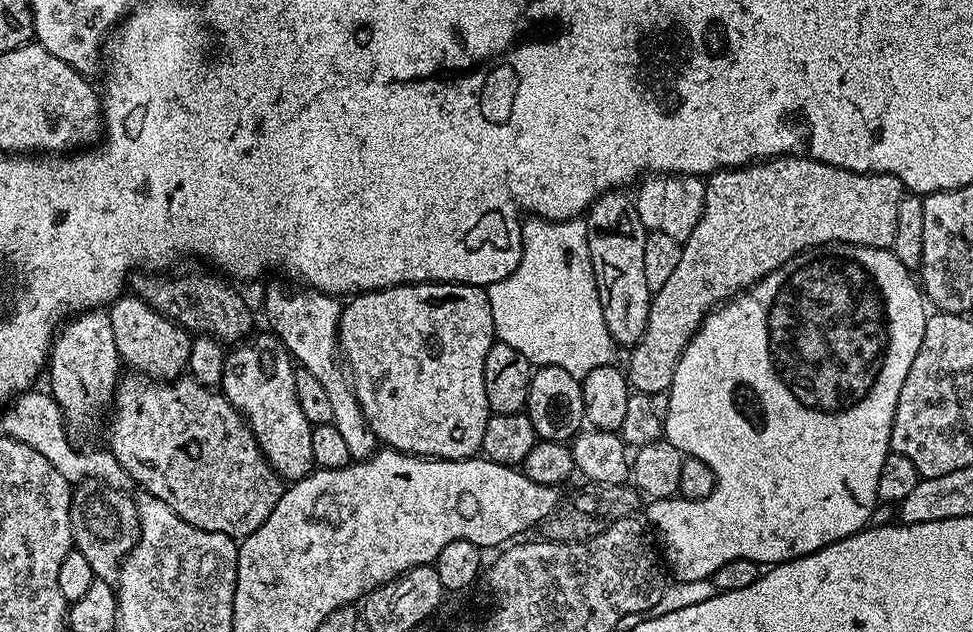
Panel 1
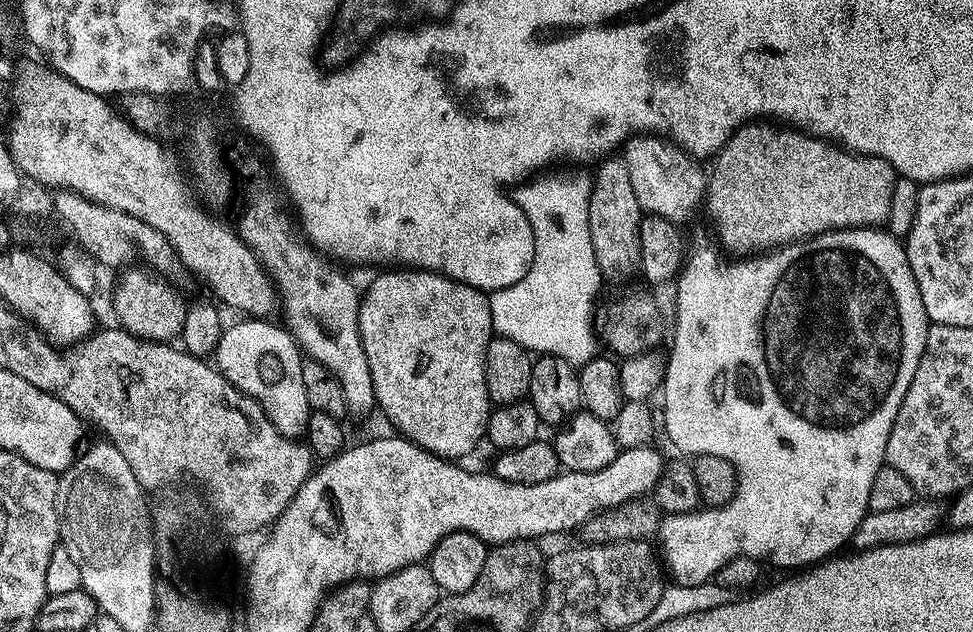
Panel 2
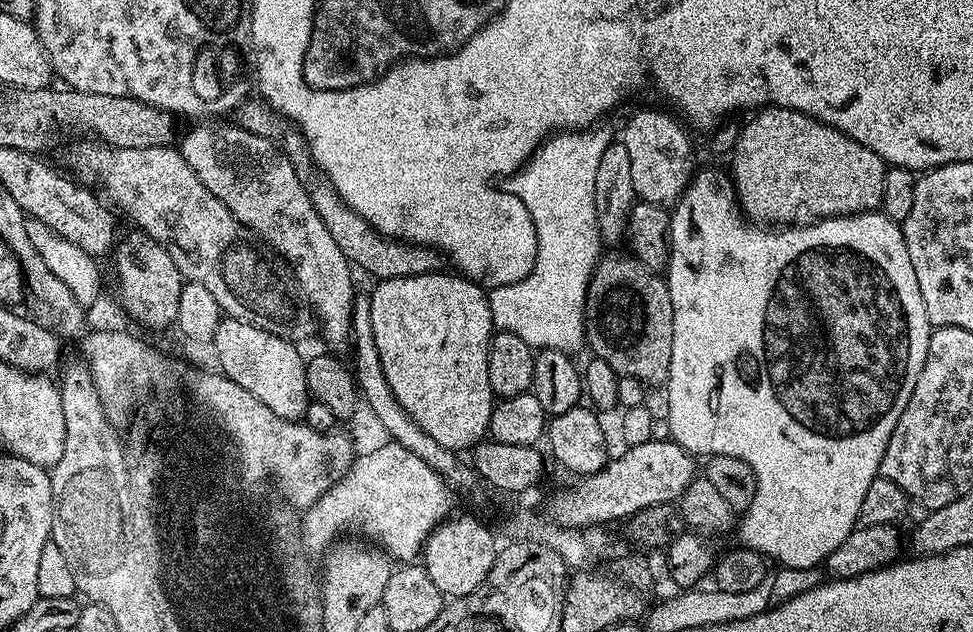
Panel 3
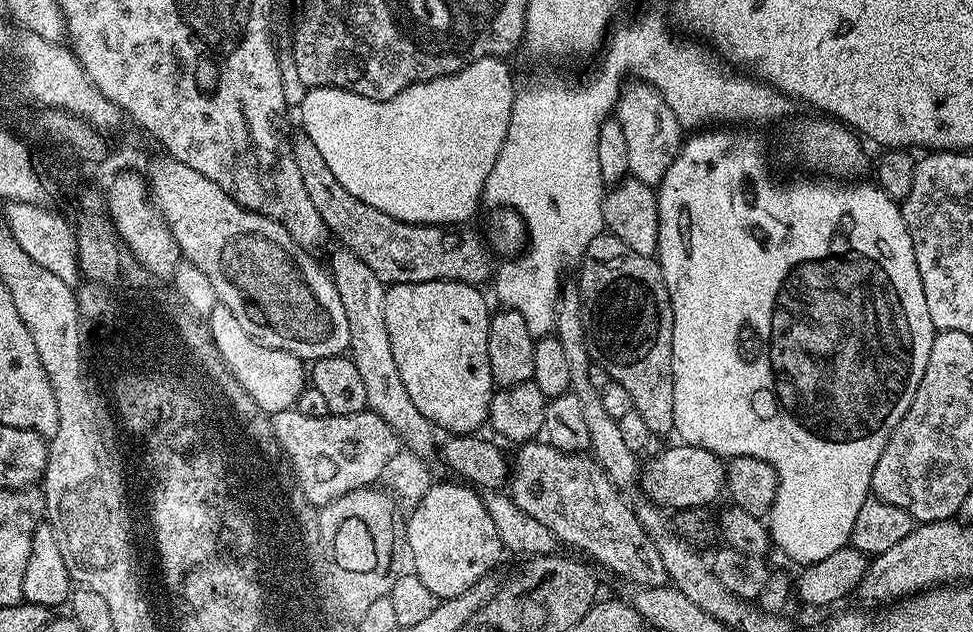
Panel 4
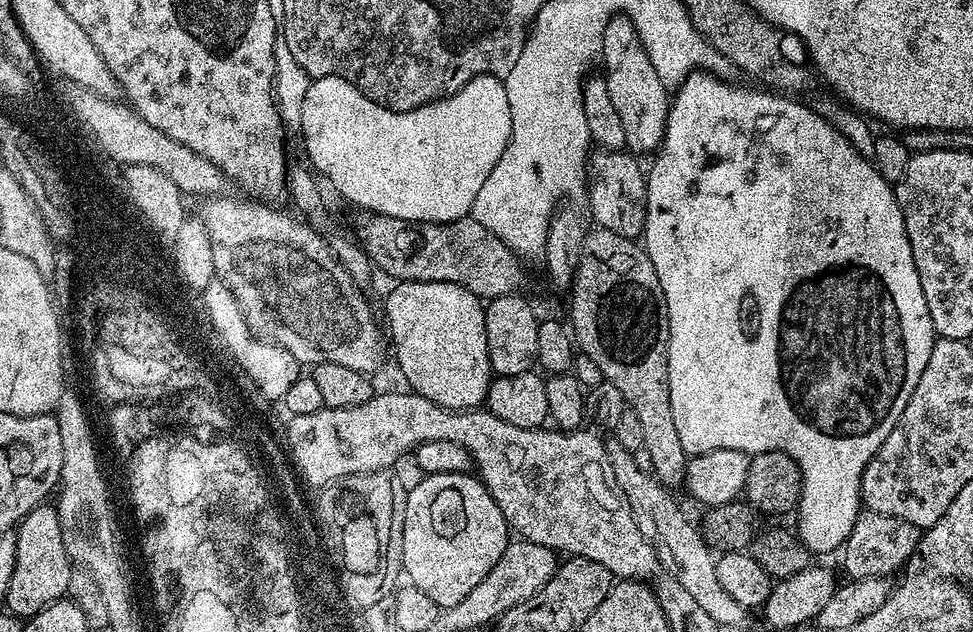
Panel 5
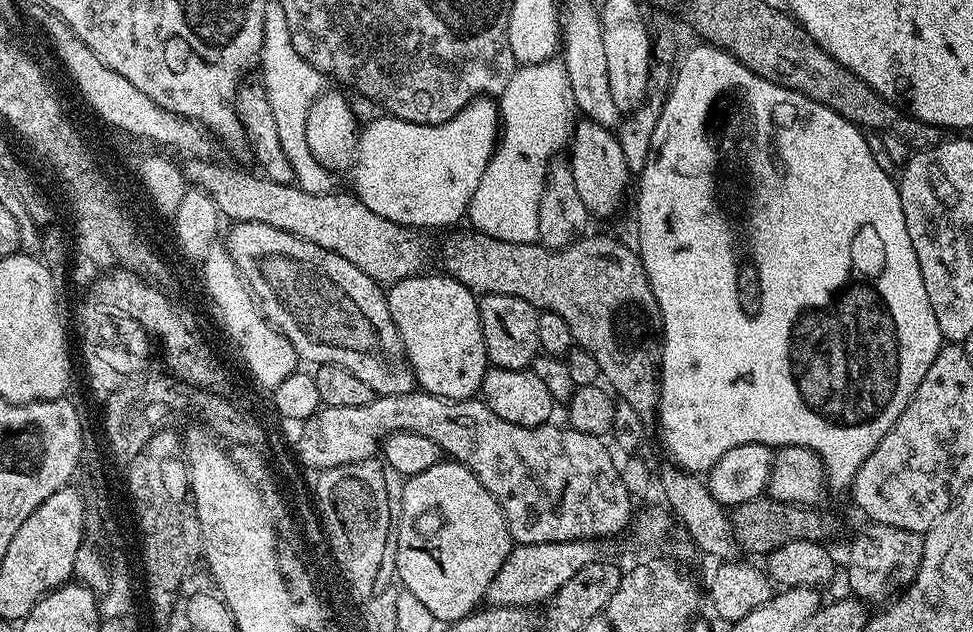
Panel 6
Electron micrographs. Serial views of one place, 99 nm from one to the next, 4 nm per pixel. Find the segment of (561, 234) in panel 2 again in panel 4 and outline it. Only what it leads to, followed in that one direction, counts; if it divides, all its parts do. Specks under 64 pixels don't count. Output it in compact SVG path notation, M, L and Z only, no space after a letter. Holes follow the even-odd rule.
M616 31L611 33L608 57L589 80L584 80L581 84L567 84L556 76L544 76L541 80L534 81L529 88L524 88L521 92L519 89L513 95L508 133L484 183L483 203L505 204L506 207L513 208L521 216L517 217L524 225L526 247L522 254L505 259L508 261L501 268L499 265L495 269L494 284L496 280L496 296L501 300L501 305L522 314L533 338L549 335L555 329L556 303L560 285L565 279L564 268L571 264L572 267L579 265L590 242L594 242L594 238L605 231L606 185L602 170L598 170L598 130L602 122L615 113L616 105L620 102L622 88L614 88L614 84L622 84L618 72L624 66L630 66L632 60L642 58L642 46L632 46L632 52L624 52L624 46L618 46L618 40L622 38L624 36Z

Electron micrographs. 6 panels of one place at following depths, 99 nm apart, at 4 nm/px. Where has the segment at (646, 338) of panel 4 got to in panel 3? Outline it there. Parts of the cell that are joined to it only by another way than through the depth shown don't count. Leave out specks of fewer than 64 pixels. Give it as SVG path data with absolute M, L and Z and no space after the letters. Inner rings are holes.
M616 250L601 255L588 283L588 297L584 303L584 339L592 347L591 355L606 362L617 376L634 376L641 384L663 385L668 378L670 354L674 346L674 306L670 302L668 281L659 271L646 267L631 254L619 256Z

